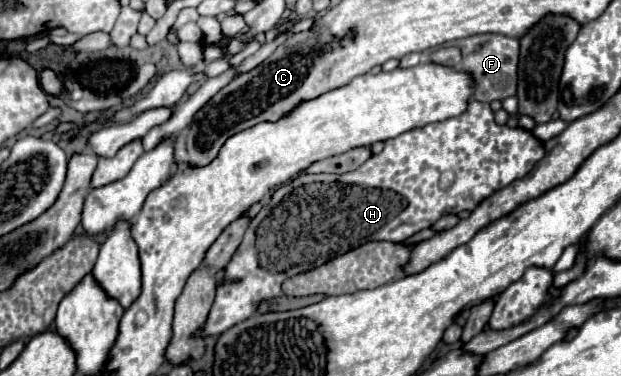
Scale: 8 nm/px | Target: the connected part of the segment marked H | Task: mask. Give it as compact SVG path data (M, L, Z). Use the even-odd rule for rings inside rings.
M471 99L467 111L459 117L429 123L421 129L403 133L393 141L385 141L385 149L379 155L371 155L355 171L343 175L299 175L297 179L277 187L273 195L263 203L263 209L257 213L257 217L251 219L241 245L225 267L225 283L217 289L209 317L203 329L195 333L195 337L221 335L229 327L241 323L243 319L249 319L263 299L281 295L281 283L287 277L319 267L329 259L347 253L347 249L363 245L363 241L401 243L413 233L431 227L443 215L473 211L495 191L507 187L515 179L525 177L533 169L533 165L543 159L543 155L543 143L531 131L525 131L521 127L511 129L507 125L497 125L493 121L491 107L487 103Z

